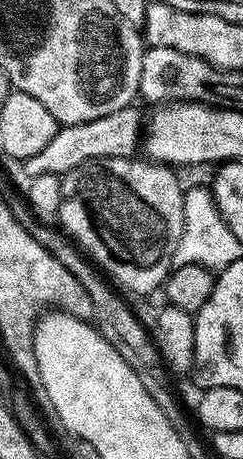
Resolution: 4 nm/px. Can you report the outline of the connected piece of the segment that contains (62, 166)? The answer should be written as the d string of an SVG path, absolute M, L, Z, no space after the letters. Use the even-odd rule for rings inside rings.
M132 105L117 109L117 113L109 113L97 121L85 121L81 125L72 127L60 126L58 133L33 157L22 160L21 167L24 176L53 173L60 177L67 172L77 169L77 165L89 162L90 159L112 159L121 157L126 159L134 156L141 147L141 136L145 131L144 116L139 116L138 106Z

